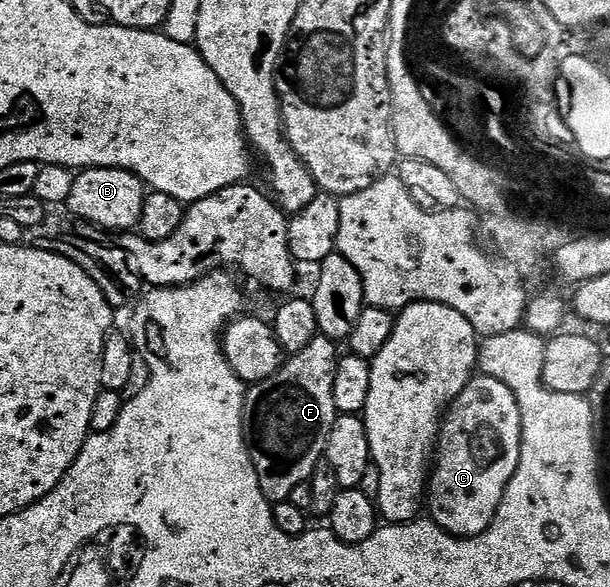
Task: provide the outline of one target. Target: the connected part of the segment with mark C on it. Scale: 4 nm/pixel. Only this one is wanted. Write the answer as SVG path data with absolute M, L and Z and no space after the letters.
M479 374L471 379L454 398L440 423L436 444L436 462L428 479L429 518L450 535L477 537L483 535L494 522L502 504L506 486L518 468L522 448L522 418L516 397L504 381L490 375Z

